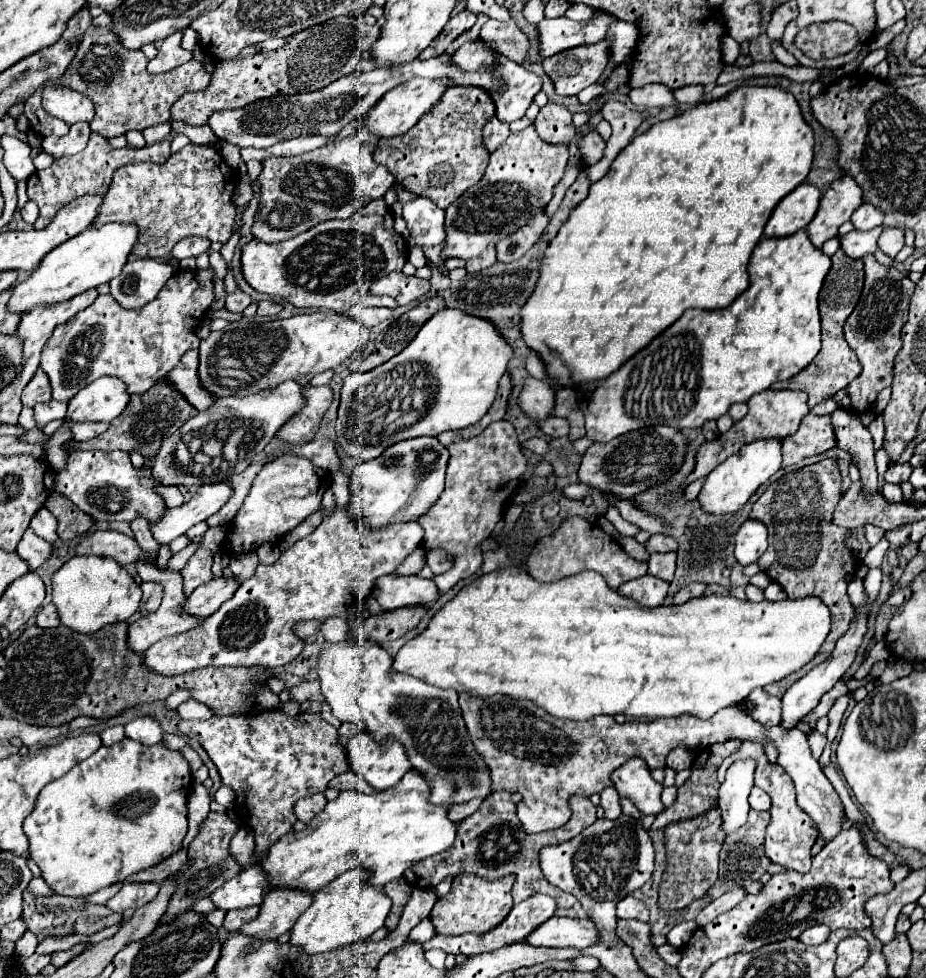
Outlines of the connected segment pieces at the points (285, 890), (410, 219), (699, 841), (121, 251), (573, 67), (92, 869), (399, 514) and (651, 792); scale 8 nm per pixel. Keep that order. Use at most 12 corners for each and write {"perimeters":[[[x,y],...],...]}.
{"perimeters":[[[269,891],[261,915],[241,927],[257,939],[277,939],[311,905],[313,893]],[[431,199],[403,205],[419,247],[445,245],[445,211]],[[721,811],[667,825],[659,907],[681,911],[717,881]],[[135,223],[89,227],[43,257],[9,311],[67,301],[117,277]],[[611,41],[543,59],[559,95],[595,83],[611,59]],[[123,739],[39,795],[47,885],[95,893],[181,849],[181,751]],[[437,437],[387,447],[351,475],[369,527],[415,521],[445,485]],[[631,757],[611,773],[619,795],[643,815],[657,815],[663,785],[643,759]]]}

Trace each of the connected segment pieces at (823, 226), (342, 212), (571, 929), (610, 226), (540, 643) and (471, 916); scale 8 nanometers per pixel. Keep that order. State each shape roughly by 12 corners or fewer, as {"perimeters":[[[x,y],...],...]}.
{"perimeters":[[[851,175],[823,193],[809,239],[821,247],[863,203]],[[353,135],[265,159],[251,229],[279,243],[349,219],[395,183]],[[547,919],[529,939],[585,949],[601,941],[591,919]],[[741,85],[655,123],[549,243],[561,385],[719,309],[815,145]],[[595,571],[465,585],[393,669],[573,721],[709,719],[829,607],[649,609]],[[513,877],[453,879],[429,919],[443,935],[485,933],[513,907]]]}

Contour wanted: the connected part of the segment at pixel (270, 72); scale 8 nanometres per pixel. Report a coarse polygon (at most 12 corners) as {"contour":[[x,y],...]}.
{"contour":[[335,17],[277,51],[219,61],[171,119],[323,89],[375,63],[377,25]]}

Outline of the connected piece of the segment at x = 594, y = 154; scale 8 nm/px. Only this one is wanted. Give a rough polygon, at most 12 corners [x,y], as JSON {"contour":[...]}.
{"contour":[[597,131],[579,139],[581,157],[587,165],[603,157],[605,141]]}

